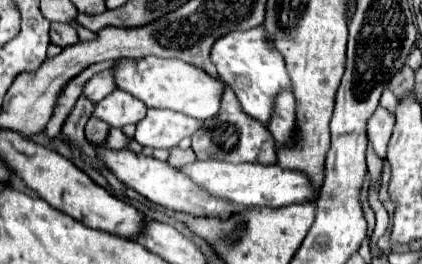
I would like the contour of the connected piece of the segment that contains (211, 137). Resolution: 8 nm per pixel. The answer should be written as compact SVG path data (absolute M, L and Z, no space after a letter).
M225 88L225 94L223 94L223 102L221 102L221 110L215 118L209 118L205 120L205 126L201 130L197 130L193 134L193 152L197 154L197 160L225 160L225 162L257 162L257 164L275 164L277 162L277 144L271 136L271 132L257 120L251 120L243 110L241 110L241 104L235 100L231 88Z

